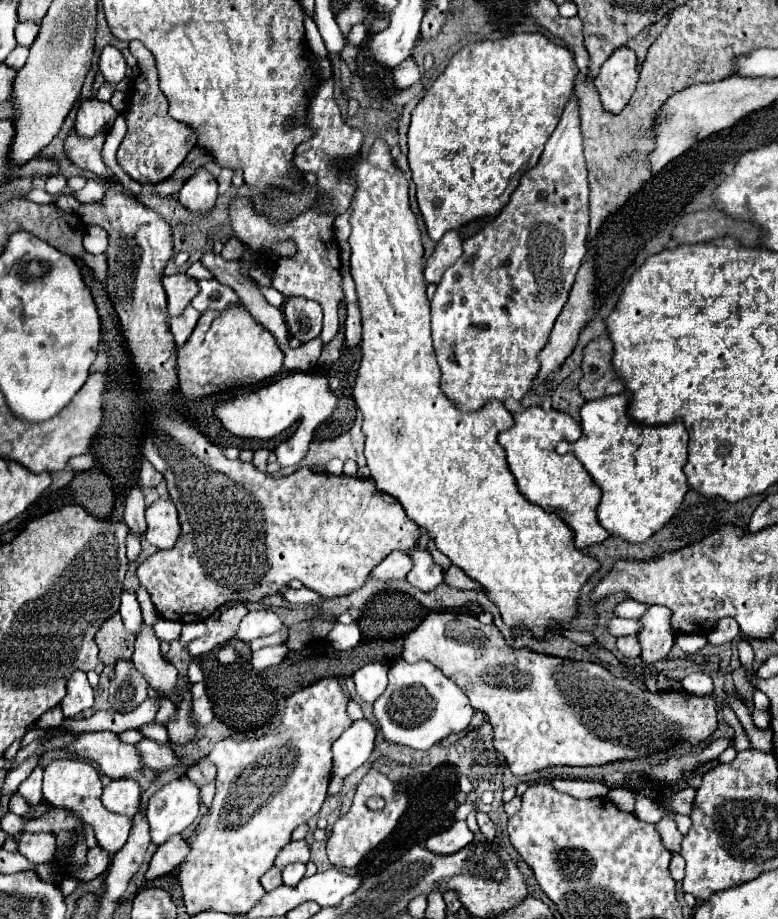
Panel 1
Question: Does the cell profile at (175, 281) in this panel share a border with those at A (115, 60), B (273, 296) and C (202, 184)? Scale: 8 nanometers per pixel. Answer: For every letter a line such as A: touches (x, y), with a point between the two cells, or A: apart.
A: apart
B: apart
C: apart

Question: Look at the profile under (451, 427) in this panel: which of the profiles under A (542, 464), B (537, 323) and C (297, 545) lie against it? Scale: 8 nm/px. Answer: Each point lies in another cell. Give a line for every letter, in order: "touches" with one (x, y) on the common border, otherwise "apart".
A: touches (526, 497)
B: touches (441, 372)
C: touches (396, 499)

